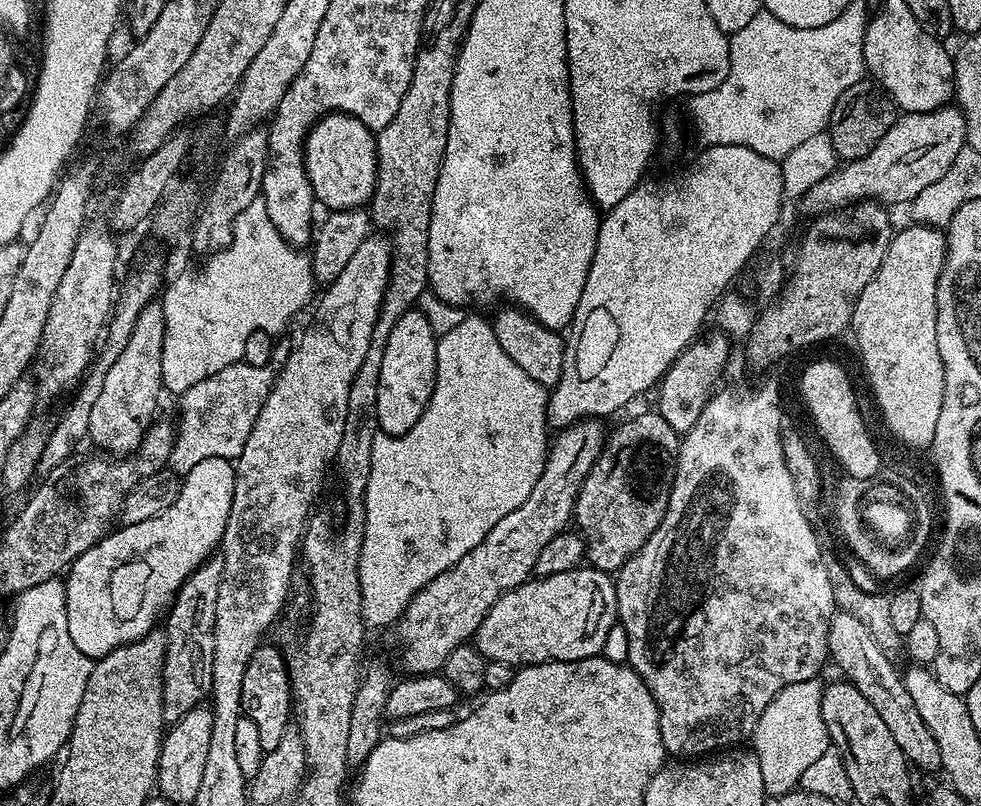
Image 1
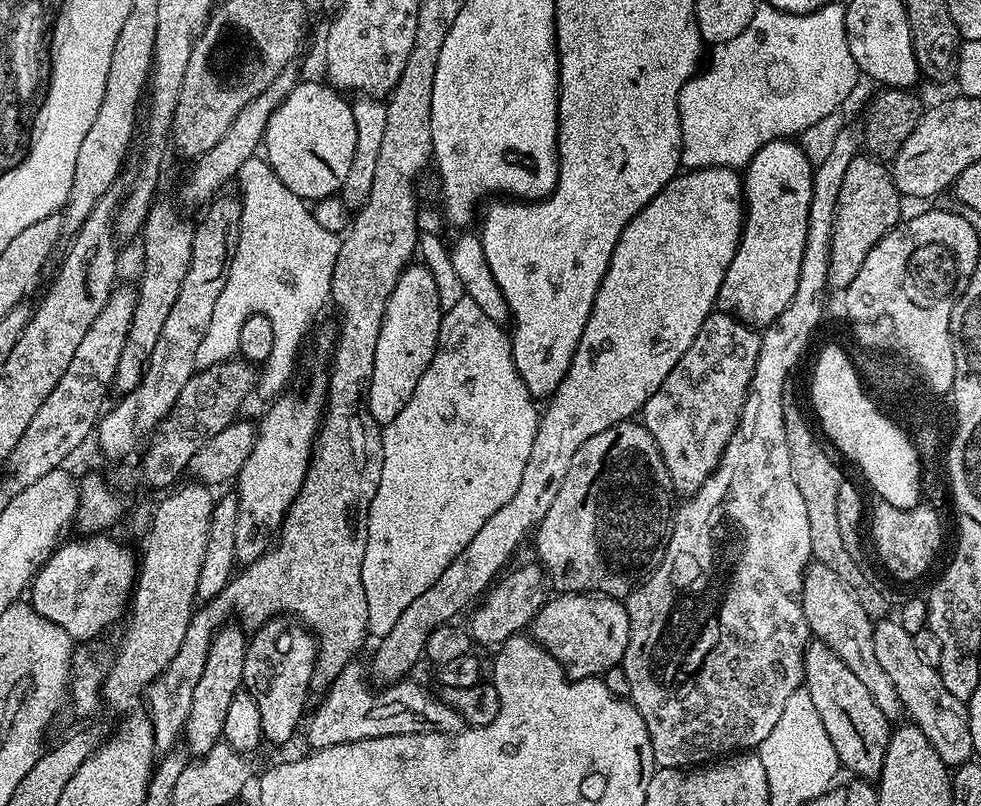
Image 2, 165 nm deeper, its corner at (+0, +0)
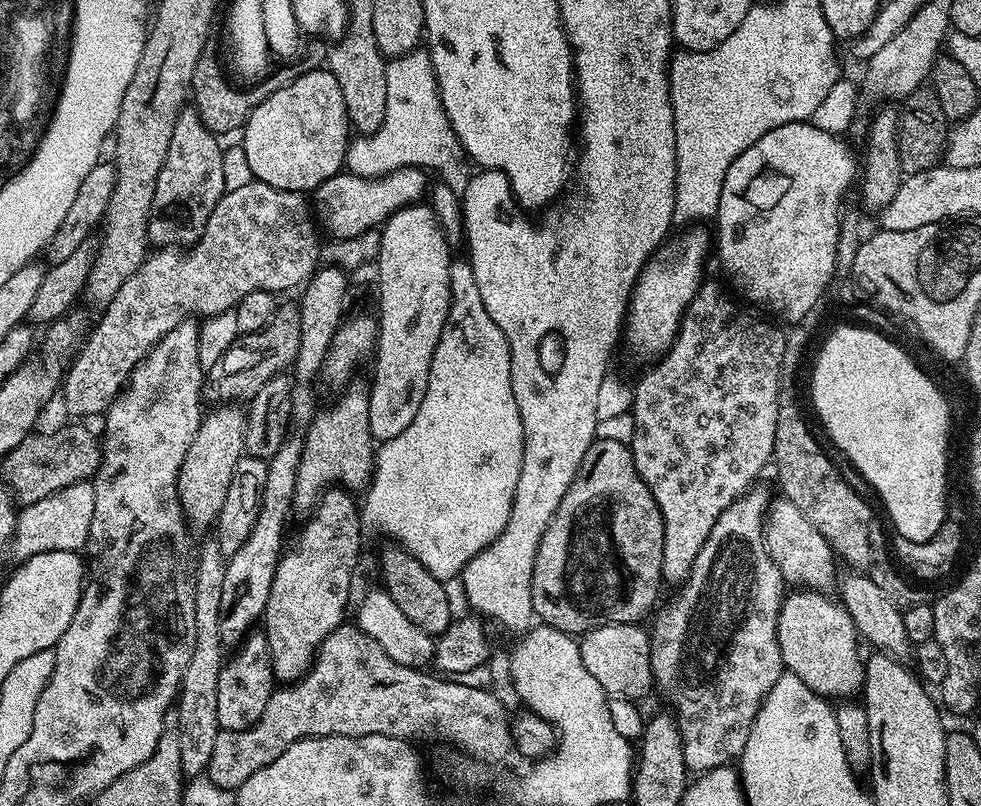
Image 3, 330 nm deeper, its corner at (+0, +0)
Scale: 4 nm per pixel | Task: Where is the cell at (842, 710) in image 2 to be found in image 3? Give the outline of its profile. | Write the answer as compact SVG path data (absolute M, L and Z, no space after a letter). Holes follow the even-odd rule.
M792 590L785 595L780 613L778 614L778 644L782 650L785 669L791 675L802 678L810 690L825 698L840 696L836 698L852 698L864 687L865 657L860 657L861 641L850 614L845 610L843 604L831 595L815 590Z

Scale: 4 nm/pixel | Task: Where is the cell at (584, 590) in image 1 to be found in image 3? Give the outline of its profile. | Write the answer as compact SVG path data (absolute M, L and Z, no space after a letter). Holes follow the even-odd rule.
M600 624L579 637L578 647L582 662L598 686L609 697L617 696L627 700L639 701L648 691L653 691L652 679L652 641L640 624Z

